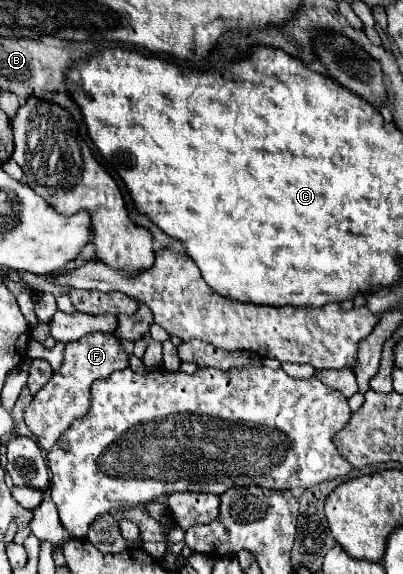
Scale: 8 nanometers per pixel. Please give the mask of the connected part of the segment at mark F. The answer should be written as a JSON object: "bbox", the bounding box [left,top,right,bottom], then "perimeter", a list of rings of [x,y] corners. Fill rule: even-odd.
{"bbox":[24,333,128,451],"perimeter":[[[90,333],[78,341],[66,343],[64,349],[64,361],[60,369],[52,375],[52,379],[34,395],[32,403],[24,411],[24,421],[32,435],[38,439],[38,443],[48,451],[56,441],[62,437],[62,433],[70,427],[74,419],[80,419],[88,413],[88,401],[90,401],[90,385],[96,379],[104,379],[114,371],[128,367],[128,353],[124,351],[120,339],[116,339],[112,333]]]}

